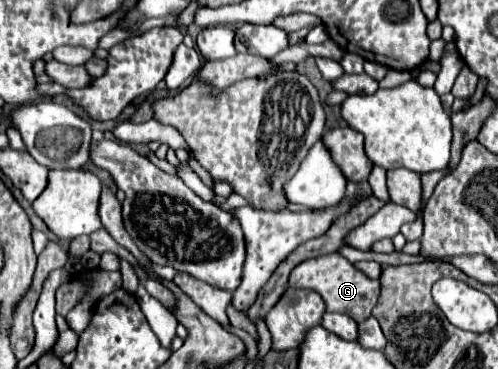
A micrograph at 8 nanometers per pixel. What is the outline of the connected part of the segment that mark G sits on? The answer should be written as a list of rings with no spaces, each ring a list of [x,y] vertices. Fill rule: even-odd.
[[[329,253],[329,255],[313,257],[313,259],[299,263],[289,275],[289,287],[317,291],[325,299],[327,311],[349,315],[357,323],[371,317],[371,311],[377,305],[377,299],[379,299],[379,293],[381,293],[381,285],[379,285],[377,279],[369,279],[365,273],[357,271],[339,253]]]

